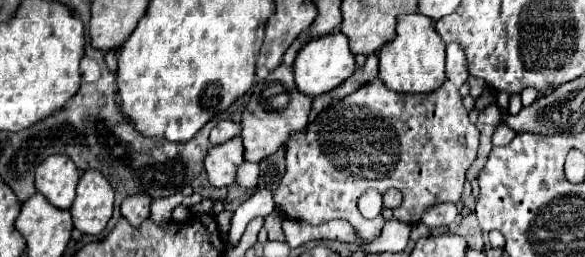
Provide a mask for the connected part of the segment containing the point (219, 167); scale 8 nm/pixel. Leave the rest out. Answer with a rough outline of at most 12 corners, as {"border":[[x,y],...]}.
{"border":[[243,141],[211,145],[203,159],[213,187],[235,183]]}

